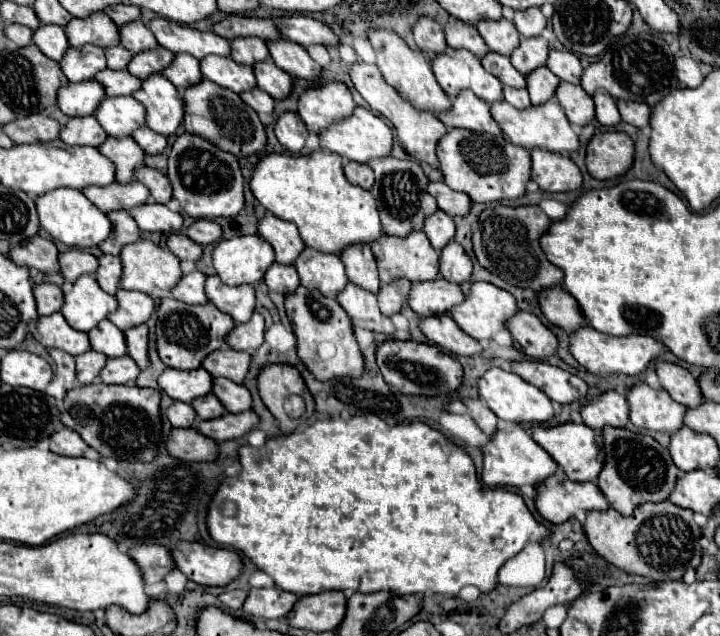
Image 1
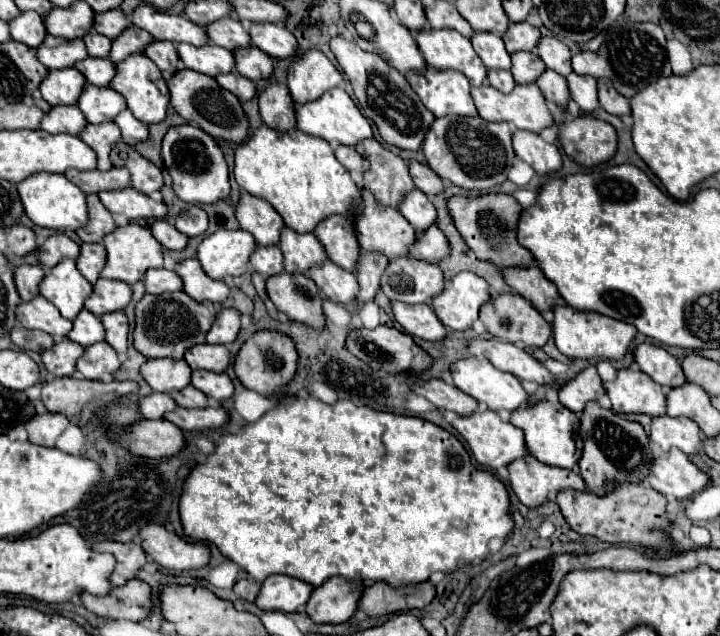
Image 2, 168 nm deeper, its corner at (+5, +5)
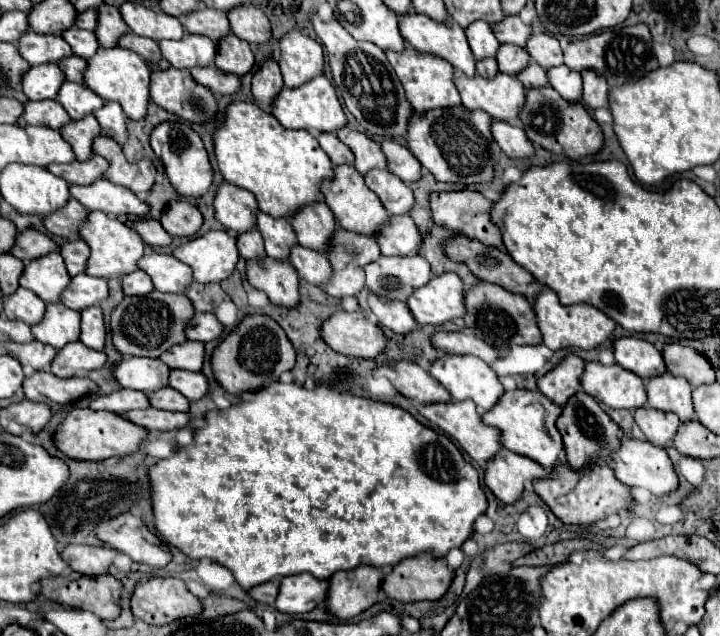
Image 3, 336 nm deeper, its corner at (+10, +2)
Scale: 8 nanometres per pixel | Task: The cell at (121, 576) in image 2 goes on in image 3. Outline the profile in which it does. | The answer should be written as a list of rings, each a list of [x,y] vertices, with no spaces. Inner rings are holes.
[[[66,545],[60,551],[62,559],[70,565],[72,571],[82,575],[102,575],[108,573],[118,551],[110,547],[92,547],[92,545]]]

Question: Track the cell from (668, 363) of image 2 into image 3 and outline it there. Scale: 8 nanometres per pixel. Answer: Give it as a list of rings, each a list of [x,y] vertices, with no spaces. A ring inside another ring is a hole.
[[[620,337],[614,341],[614,359],[620,367],[636,373],[642,379],[662,375],[666,365],[662,353],[648,341],[638,337]]]

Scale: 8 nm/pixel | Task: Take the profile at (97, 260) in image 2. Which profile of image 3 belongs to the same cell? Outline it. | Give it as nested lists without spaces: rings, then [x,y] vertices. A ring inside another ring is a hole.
[[[82,239],[68,241],[68,243],[64,243],[60,247],[60,255],[64,257],[64,263],[66,263],[68,273],[74,277],[74,275],[78,275],[78,273],[82,273],[86,269],[90,247]]]

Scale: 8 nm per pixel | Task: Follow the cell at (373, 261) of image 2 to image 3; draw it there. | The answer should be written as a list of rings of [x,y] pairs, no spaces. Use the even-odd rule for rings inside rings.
[[[338,223],[336,229],[328,241],[328,251],[326,251],[328,261],[332,263],[332,279],[328,283],[322,283],[320,289],[328,293],[330,297],[344,297],[344,295],[356,295],[364,287],[364,267],[380,257],[380,247],[376,239],[368,239],[368,235],[352,235],[352,231],[344,231]]]

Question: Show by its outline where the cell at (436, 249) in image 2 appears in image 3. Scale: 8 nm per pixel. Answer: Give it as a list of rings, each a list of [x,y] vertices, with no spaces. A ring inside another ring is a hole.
[[[408,215],[390,217],[378,235],[382,255],[414,255],[422,245],[422,235]]]

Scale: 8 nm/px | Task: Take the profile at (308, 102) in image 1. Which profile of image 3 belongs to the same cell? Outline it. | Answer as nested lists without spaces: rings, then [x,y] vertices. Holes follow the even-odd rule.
[[[300,29],[288,31],[280,39],[282,55],[278,59],[284,85],[286,87],[300,87],[302,83],[314,79],[316,75],[322,75],[324,69],[324,51],[318,41],[314,41],[310,35],[306,35]]]

